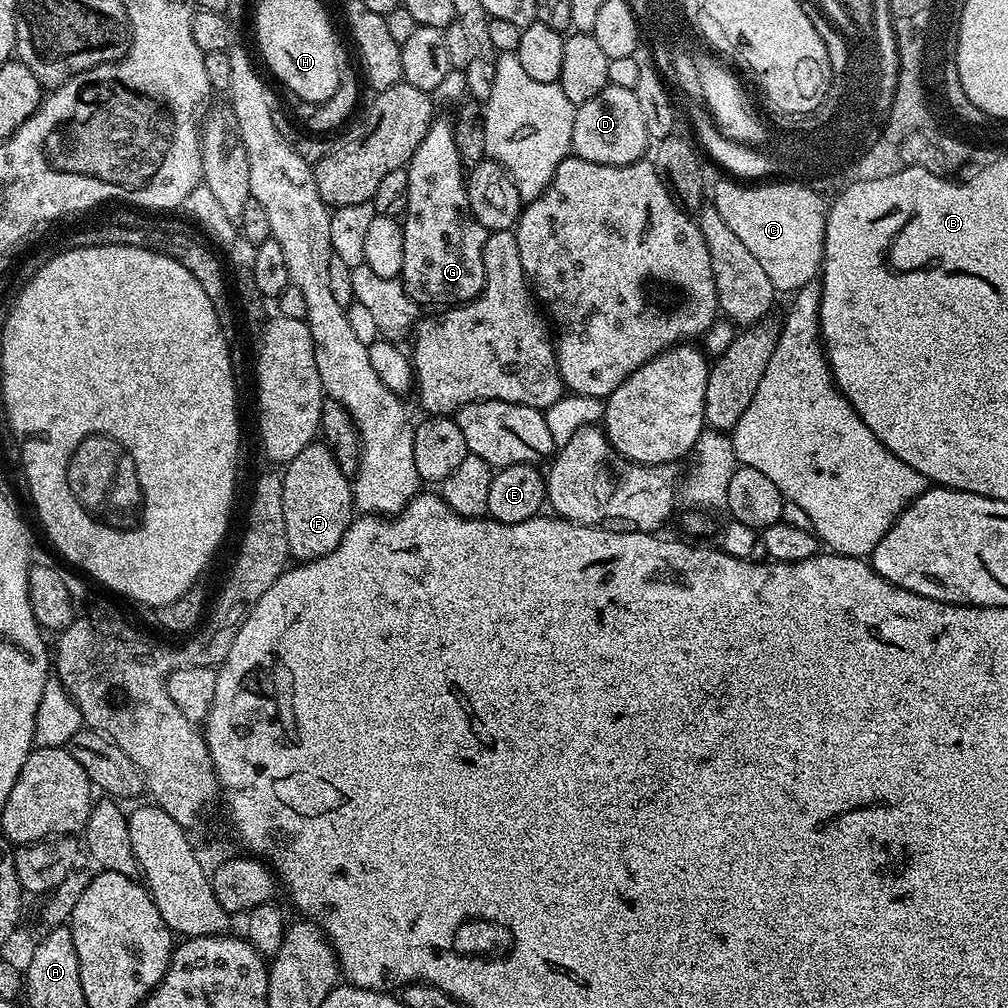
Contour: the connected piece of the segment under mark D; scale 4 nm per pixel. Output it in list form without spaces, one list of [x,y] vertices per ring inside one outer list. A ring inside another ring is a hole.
[[[609,84],[594,94],[590,102],[577,107],[572,152],[578,158],[598,162],[602,166],[626,166],[645,159],[648,146],[650,148],[645,119],[642,118],[641,104],[635,98],[633,89]]]

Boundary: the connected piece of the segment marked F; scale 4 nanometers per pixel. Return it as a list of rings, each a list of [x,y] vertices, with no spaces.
[[[323,442],[307,444],[282,472],[282,518],[286,518],[286,538],[288,539],[288,555],[293,561],[303,562],[306,560],[317,560],[338,542],[342,542],[342,534],[352,525],[354,519],[354,497],[352,495],[353,481],[342,470],[338,470],[338,462],[334,454]]]

